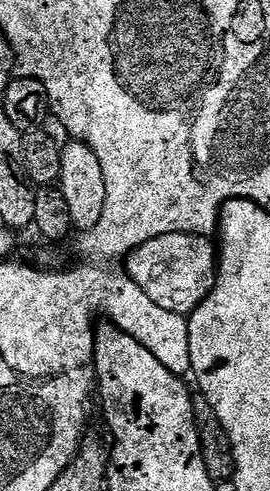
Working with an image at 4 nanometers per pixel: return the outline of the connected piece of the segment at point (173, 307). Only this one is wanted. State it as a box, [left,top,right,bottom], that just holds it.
[125,234,218,317]

